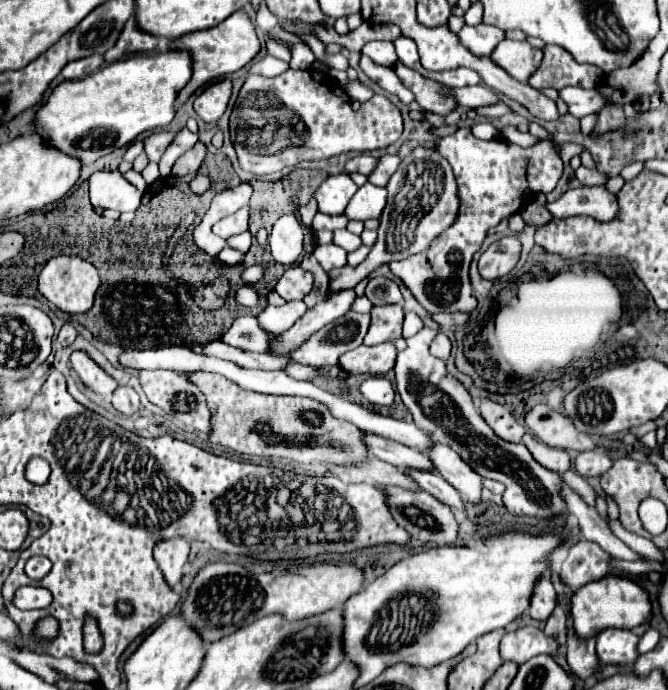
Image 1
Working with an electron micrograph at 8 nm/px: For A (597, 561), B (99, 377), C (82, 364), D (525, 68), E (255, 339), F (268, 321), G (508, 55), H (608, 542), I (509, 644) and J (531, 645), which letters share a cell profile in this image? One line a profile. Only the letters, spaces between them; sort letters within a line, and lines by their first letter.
A
B C
D G
E
F
H
I J

